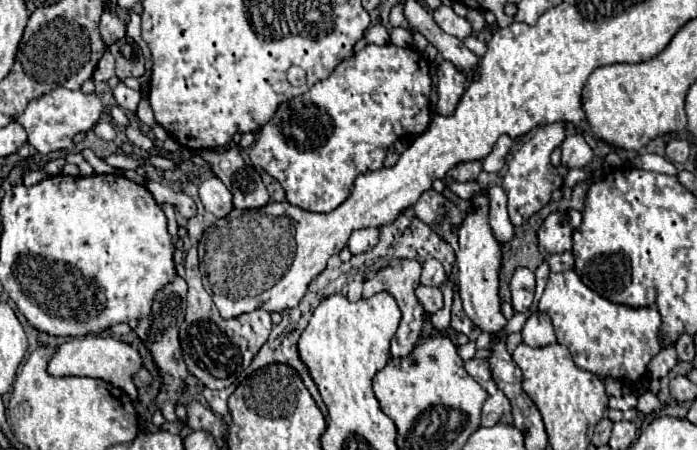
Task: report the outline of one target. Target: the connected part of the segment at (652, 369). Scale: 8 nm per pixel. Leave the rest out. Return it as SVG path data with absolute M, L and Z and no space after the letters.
M668 346L668 348L662 348L662 350L650 360L650 366L646 368L646 372L648 372L650 378L664 378L664 376L668 376L668 374L674 370L676 362L678 362L676 350L674 350L674 346Z

